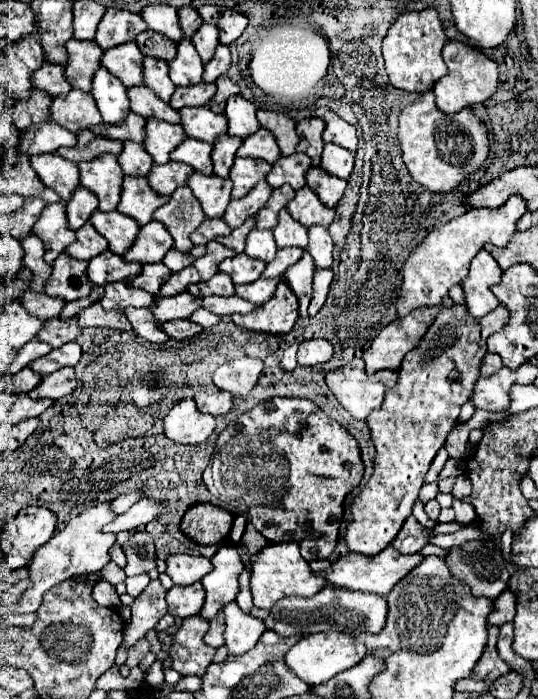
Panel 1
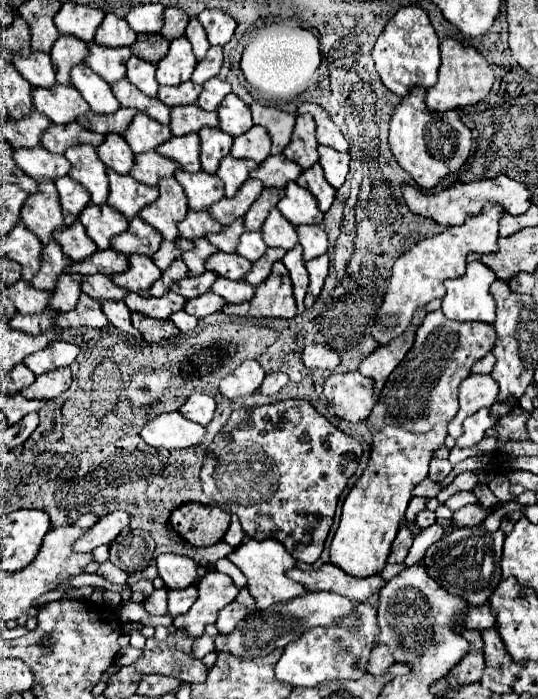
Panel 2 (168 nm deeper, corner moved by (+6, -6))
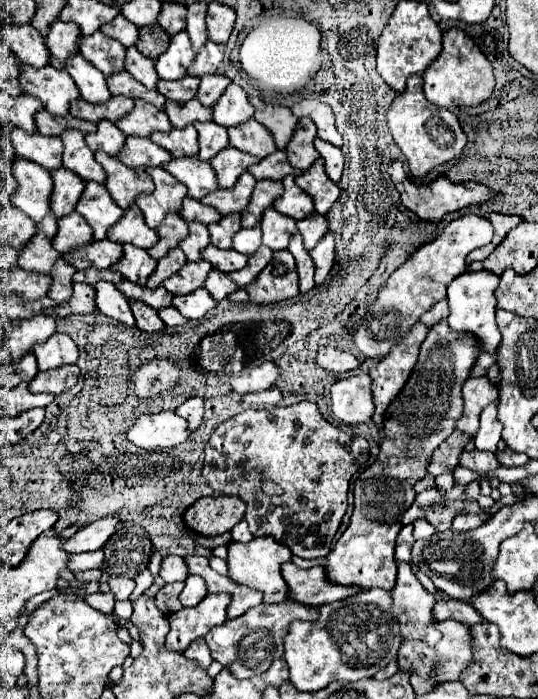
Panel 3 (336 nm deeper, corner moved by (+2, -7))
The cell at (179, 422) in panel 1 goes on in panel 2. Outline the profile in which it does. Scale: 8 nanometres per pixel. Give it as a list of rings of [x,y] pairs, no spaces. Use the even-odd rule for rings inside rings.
[[[180,412],[160,414],[154,420],[150,420],[140,432],[146,444],[154,448],[166,448],[166,450],[198,446],[204,434],[206,434],[204,426],[190,422]]]

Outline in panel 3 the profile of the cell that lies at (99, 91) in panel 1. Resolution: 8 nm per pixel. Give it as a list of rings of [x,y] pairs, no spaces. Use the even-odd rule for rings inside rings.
[[[80,53],[70,55],[64,69],[70,73],[70,77],[78,85],[78,89],[86,101],[106,103],[112,97],[108,91],[108,85],[106,85],[106,77],[100,71],[96,71],[96,67],[92,67],[92,63],[88,63]]]

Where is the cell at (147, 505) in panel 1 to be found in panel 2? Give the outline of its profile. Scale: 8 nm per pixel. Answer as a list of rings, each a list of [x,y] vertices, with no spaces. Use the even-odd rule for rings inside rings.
[[[124,510],[110,512],[110,514],[102,516],[90,530],[84,532],[84,536],[80,536],[74,542],[74,550],[76,552],[92,552],[96,546],[112,542],[124,528],[128,528],[128,524],[130,524],[128,512],[124,512]]]

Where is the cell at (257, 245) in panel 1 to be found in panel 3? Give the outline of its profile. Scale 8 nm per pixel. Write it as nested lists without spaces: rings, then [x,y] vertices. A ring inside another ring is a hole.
[[[250,227],[250,229],[240,229],[234,239],[232,239],[232,249],[244,255],[252,255],[260,245],[262,245],[262,231],[260,227]]]

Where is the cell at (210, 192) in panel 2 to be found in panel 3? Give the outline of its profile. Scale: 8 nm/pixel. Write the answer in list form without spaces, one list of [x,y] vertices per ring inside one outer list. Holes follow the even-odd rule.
[[[198,157],[172,159],[164,163],[164,169],[186,185],[188,195],[192,199],[202,199],[206,193],[218,189],[218,179],[214,169],[208,163],[200,161]]]

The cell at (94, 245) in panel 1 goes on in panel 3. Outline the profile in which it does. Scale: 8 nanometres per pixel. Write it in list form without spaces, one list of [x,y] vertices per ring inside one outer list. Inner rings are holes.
[[[72,211],[72,215],[66,215],[64,219],[58,219],[58,231],[52,239],[52,247],[58,253],[68,253],[74,247],[84,247],[92,241],[92,229],[86,223],[86,219]]]

